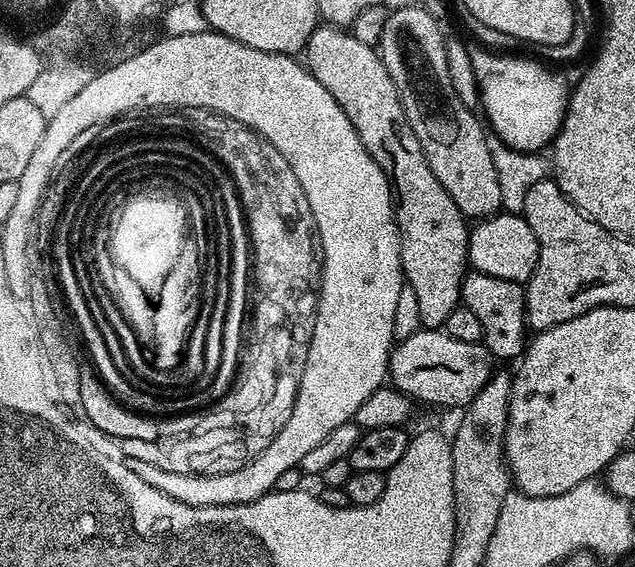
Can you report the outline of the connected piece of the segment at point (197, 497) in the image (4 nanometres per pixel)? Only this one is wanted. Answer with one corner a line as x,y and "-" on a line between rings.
205,32
196,35
174,35
172,37
164,36
159,40
152,42
146,49
130,56
128,59
119,59
107,67
106,70
90,80
84,88
76,96
71,97
62,108
55,112
54,116
50,116
44,123
44,131
42,132
42,140
38,140
38,148
34,148
34,153
30,155
30,164
26,164
26,169
22,171
22,176
17,180
18,196
22,202
28,202
32,208
44,204
45,194
48,193
53,185
52,173
56,170
56,165
60,162
60,157
75,144
80,138
83,130
92,130
95,126
100,126
103,122
108,122
111,118
116,118
119,114
128,114
131,110
144,110
147,106
162,106
160,108
181,108
185,106
197,106
198,108
206,108
213,114
219,114
226,118
233,118
242,124
246,124
251,130
256,130
266,140
270,140
270,144
274,144
274,148
278,148
278,152
282,152
282,156
286,156
286,164
290,164
290,168
294,172
294,176
298,176
298,184
302,184
302,188
306,192
306,200
310,200
310,212
316,221
318,231
318,249
322,255
322,273
320,276
320,303
316,309
316,319
314,320
314,336
310,340
310,348
306,356
306,368
302,372
302,380
300,387
296,393
296,403
290,412
290,420
286,420
286,424
282,424
282,432
278,432
278,436
274,436
270,440
270,444
264,446
257,458
250,460
250,464
246,464
242,468
238,468
238,472
222,472
221,474
183,474
182,472
165,472
164,469
158,468
158,464
145,464
142,460
127,459
130,472
134,472
134,476
144,480
146,484
150,484
150,488
156,488
158,492
162,492
166,496
170,496
174,500
178,500
182,504
190,504
191,506
237,506
238,504
246,504
253,502
263,496
263,494
271,494
274,491
278,481
278,476
282,473
299,467
302,456
306,456
306,452
310,452
318,444
322,444
322,440
326,440
326,436
330,436
330,432
334,432
334,428
338,428
338,424
346,424
355,419
358,408
362,408
366,396
370,396
370,392
380,389
385,385
386,379
389,377
388,359
392,357
394,349
394,307
398,304
398,292
402,292
402,288
406,285
404,280
404,269
402,268
402,260
400,259
400,230
396,226
396,212
394,209
394,195
392,192
392,183
383,168
370,156
370,152
366,152
366,148
362,144
362,140
358,136
358,132
354,132
354,124
350,124
350,120
346,116
346,112
342,112
342,108
338,108
338,104
334,100
334,96
330,96
330,92
326,92
326,88
322,88
322,84
318,84
318,80
314,80
314,76
308,70
307,65
296,63
295,57
286,54
271,54
270,52
262,52
258,48
250,48
246,44
242,44
238,40
228,38
225,34
215,32

